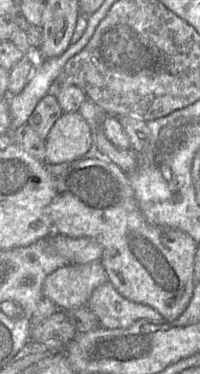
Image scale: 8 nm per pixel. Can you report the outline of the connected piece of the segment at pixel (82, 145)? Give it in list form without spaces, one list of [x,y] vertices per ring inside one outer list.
[[[79,112],[64,113],[45,139],[46,163],[72,163],[83,159],[91,145],[90,127]]]

